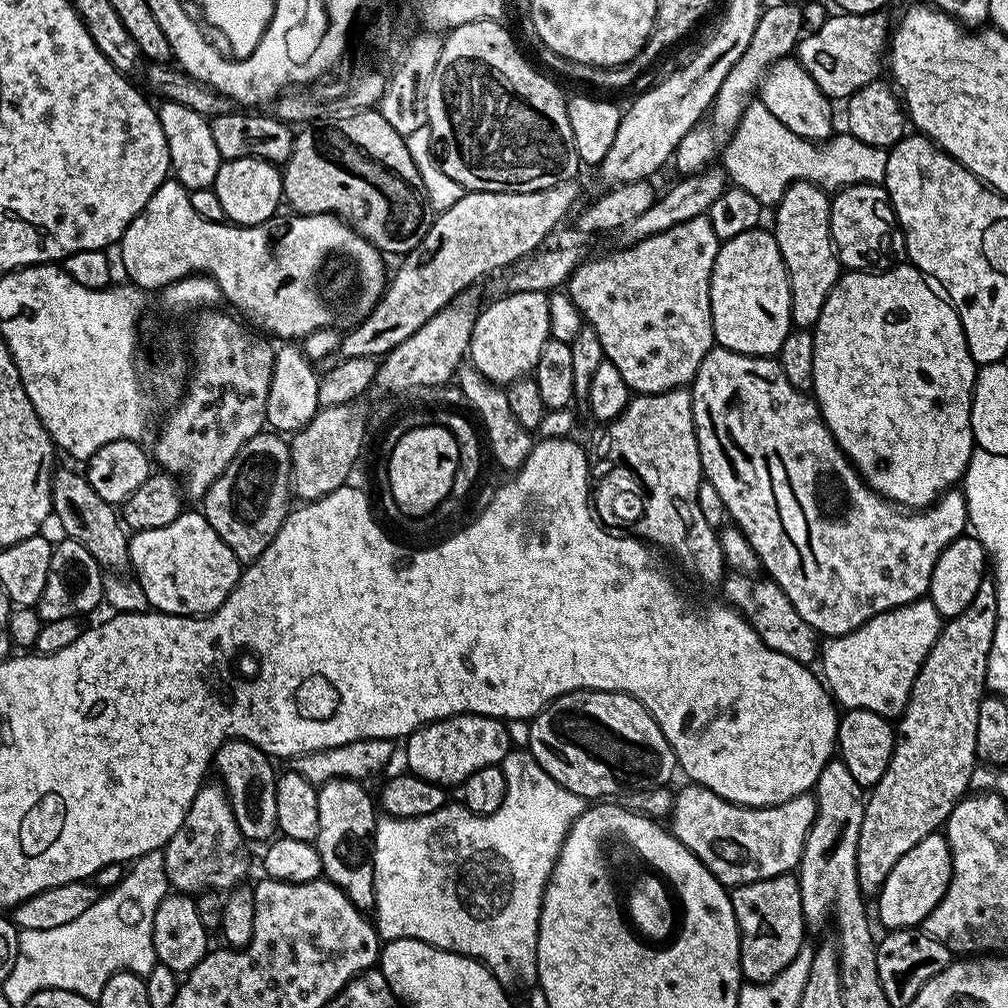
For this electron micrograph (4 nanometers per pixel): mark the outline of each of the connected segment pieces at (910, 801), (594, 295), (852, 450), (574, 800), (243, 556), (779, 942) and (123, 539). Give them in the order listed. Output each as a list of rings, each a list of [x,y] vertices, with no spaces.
[[[986,578],[982,586],[978,586],[970,606],[966,606],[962,614],[951,617],[941,627],[930,654],[926,654],[914,678],[914,686],[898,720],[890,766],[886,766],[886,774],[882,774],[882,778],[867,793],[864,802],[862,834],[858,834],[856,877],[865,897],[879,897],[880,888],[886,878],[890,878],[890,870],[894,870],[894,862],[898,862],[906,850],[914,850],[922,838],[932,832],[940,832],[947,825],[956,803],[964,799],[969,791],[972,775],[978,767],[978,706],[986,695],[984,679],[988,673],[988,659],[994,642],[994,626],[998,626],[996,581]]]
[[[707,215],[695,216],[690,218],[690,222],[670,226],[670,230],[662,230],[660,234],[654,234],[645,240],[639,240],[636,244],[617,247],[617,252],[608,252],[605,256],[594,257],[593,260],[585,259],[572,272],[572,277],[568,279],[566,285],[569,298],[584,315],[585,325],[592,328],[594,334],[598,334],[598,342],[602,342],[605,361],[617,368],[618,374],[622,374],[622,382],[626,382],[626,386],[633,393],[649,396],[659,392],[669,392],[675,388],[691,385],[692,381],[695,380],[706,354],[712,351],[716,339],[714,326],[712,325],[712,307],[710,306],[710,278],[721,243],[714,234],[714,226],[710,226]]]
[[[908,262],[901,263],[899,266],[889,267],[887,270],[873,270],[871,272],[845,271],[843,275],[841,275],[840,279],[836,281],[835,286],[830,290],[830,294],[826,298],[826,306],[822,306],[822,314],[818,318],[818,322],[812,332],[812,337],[814,338],[814,382],[812,383],[814,399],[816,403],[820,405],[820,414],[826,422],[826,426],[830,430],[830,434],[838,442],[838,446],[844,451],[844,455],[847,456],[848,461],[852,463],[852,467],[860,473],[860,479],[863,480],[869,488],[874,489],[878,495],[899,506],[901,509],[923,510],[927,508],[929,504],[936,503],[943,493],[949,491],[953,486],[959,485],[961,481],[963,481],[964,471],[970,462],[970,454],[974,447],[971,432],[971,404],[972,388],[975,386],[978,365],[976,363],[976,359],[974,359],[970,354],[970,346],[966,346],[966,334],[962,330],[960,316],[956,313],[956,308],[952,305],[952,301],[941,295],[941,293],[937,291],[931,283],[929,283],[923,272]]]
[[[510,750],[506,754],[504,763],[502,765],[504,773],[506,774],[506,802],[502,802],[502,806],[498,810],[494,810],[494,814],[489,816],[475,816],[469,808],[461,806],[459,803],[452,804],[449,803],[443,808],[439,808],[434,814],[426,814],[422,818],[414,818],[413,820],[399,820],[396,816],[384,816],[383,818],[377,819],[376,821],[376,837],[372,843],[372,857],[374,858],[374,890],[376,891],[376,906],[374,909],[374,923],[376,926],[377,932],[380,934],[381,941],[387,942],[390,940],[400,940],[403,936],[408,936],[412,940],[421,940],[426,942],[430,946],[435,948],[444,948],[448,952],[457,952],[463,956],[470,957],[471,960],[478,960],[485,968],[489,968],[492,971],[492,975],[496,977],[496,980],[505,986],[511,986],[511,984],[517,984],[520,988],[528,988],[537,983],[536,978],[536,951],[538,950],[538,926],[540,925],[540,907],[544,901],[544,891],[548,885],[548,880],[552,876],[552,871],[556,865],[556,859],[558,854],[562,850],[564,845],[564,839],[568,837],[568,831],[570,826],[574,821],[578,819],[581,814],[583,814],[586,807],[586,801],[584,797],[574,794],[570,790],[566,790],[558,782],[554,782],[554,778],[550,778],[550,774],[546,774],[546,770],[542,770],[542,766],[538,766],[538,762],[533,758],[531,752],[527,750]]]
[[[265,430],[250,438],[234,454],[227,472],[223,472],[216,481],[210,486],[210,490],[204,495],[202,501],[202,511],[204,517],[218,530],[222,542],[234,550],[234,554],[242,562],[251,562],[270,546],[270,542],[278,534],[282,522],[288,517],[290,503],[288,499],[293,499],[292,491],[292,449],[289,441],[283,435],[277,434],[272,430]]]
[[[792,874],[766,878],[733,887],[730,895],[736,925],[740,927],[740,975],[745,981],[764,984],[782,974],[805,947],[806,925],[799,879]]]
[[[57,467],[52,473],[52,516],[60,519],[60,524],[64,527],[63,535],[69,540],[82,542],[90,554],[100,563],[101,569],[107,570],[112,574],[123,573],[123,568],[129,567],[128,563],[128,541],[129,533],[122,523],[117,509],[113,505],[107,504],[96,491],[94,486],[90,486],[87,475],[83,471],[75,472],[72,468]]]

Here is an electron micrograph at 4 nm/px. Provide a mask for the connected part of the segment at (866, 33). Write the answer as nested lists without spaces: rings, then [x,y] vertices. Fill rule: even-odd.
[[[883,11],[870,14],[829,15],[828,21],[818,30],[807,33],[796,46],[795,59],[814,78],[824,95],[836,102],[847,101],[862,86],[877,79],[882,72],[882,61],[886,56],[886,37],[890,32],[890,20]]]

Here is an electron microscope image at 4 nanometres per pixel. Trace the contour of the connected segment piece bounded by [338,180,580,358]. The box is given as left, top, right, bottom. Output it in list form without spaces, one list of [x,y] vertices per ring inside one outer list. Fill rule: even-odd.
[[[567,180],[566,182],[558,182],[558,186],[546,186],[546,190],[534,190],[533,192],[470,192],[465,191],[462,198],[458,198],[458,202],[454,202],[454,206],[450,206],[450,210],[439,213],[429,223],[428,233],[426,238],[422,238],[422,242],[418,242],[418,246],[414,246],[414,250],[410,250],[403,257],[404,260],[396,268],[396,273],[391,273],[390,279],[387,281],[386,287],[380,300],[376,303],[376,309],[370,313],[366,319],[345,331],[340,337],[339,355],[343,358],[366,358],[367,356],[374,356],[383,358],[387,356],[390,350],[394,350],[394,346],[398,346],[402,342],[406,342],[406,338],[410,338],[410,334],[414,334],[418,330],[422,330],[422,326],[426,326],[426,322],[430,318],[434,318],[434,314],[438,314],[443,308],[447,308],[449,304],[457,299],[459,292],[464,292],[471,286],[475,280],[483,278],[487,272],[496,272],[499,268],[505,270],[511,269],[517,262],[533,255],[545,243],[544,239],[559,226],[564,220],[564,215],[571,210],[576,204],[576,199],[580,196],[579,183],[576,180]]]

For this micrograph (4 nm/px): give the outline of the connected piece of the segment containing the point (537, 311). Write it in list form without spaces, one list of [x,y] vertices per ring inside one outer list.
[[[508,292],[477,315],[468,343],[470,364],[493,384],[507,386],[535,369],[538,354],[549,340],[550,306],[543,292]]]

